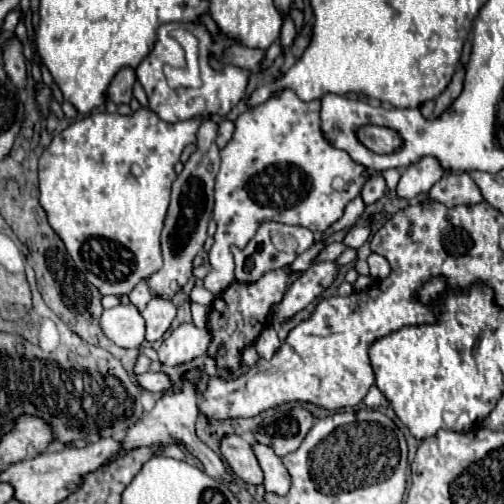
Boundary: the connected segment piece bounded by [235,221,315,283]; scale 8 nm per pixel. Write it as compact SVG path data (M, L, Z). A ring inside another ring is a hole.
M263 223L259 227L259 231L255 233L255 237L249 241L249 245L245 249L239 249L235 251L235 279L239 283L255 283L255 279L261 279L267 271L273 271L273 269L281 269L281 267L287 267L295 261L297 255L301 255L305 249L309 249L311 245L315 243L315 237L309 229L305 227L285 227L281 223ZM297 233L301 233L301 241L295 237ZM293 239L297 239L297 243L293 243Z

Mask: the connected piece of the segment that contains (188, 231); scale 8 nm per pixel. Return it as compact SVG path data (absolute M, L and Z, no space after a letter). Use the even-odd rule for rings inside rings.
M205 121L197 133L197 149L191 153L183 171L173 183L171 205L167 213L167 221L161 233L161 249L163 249L163 267L147 279L153 295L163 299L173 299L173 295L189 281L191 277L191 261L197 253L201 253L203 241L207 237L207 225L211 221L213 209L213 185L219 171L219 147L215 145L217 123Z

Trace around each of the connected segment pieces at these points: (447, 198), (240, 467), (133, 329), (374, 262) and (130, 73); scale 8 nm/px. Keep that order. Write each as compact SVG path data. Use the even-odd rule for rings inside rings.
M445 173L429 191L429 197L445 203L447 207L453 205L477 205L483 201L483 195L469 173Z
M227 435L221 441L221 455L229 463L235 477L245 483L261 485L263 483L263 469L251 451L251 443L239 435Z
M131 303L105 309L99 323L107 339L115 345L123 349L141 349L145 341L145 321Z
M371 253L367 257L367 263L369 263L369 269L371 269L371 279L375 279L375 281L379 281L379 279L383 279L391 273L391 267L389 267L387 259L383 259L377 253Z
M123 67L113 83L109 85L109 93L107 93L107 99L113 101L113 103L129 103L133 99L133 85L135 85L137 77L135 77L135 69L133 67Z

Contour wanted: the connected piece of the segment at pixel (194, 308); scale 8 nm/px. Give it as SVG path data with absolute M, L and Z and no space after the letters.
M191 303L191 313L193 313L193 323L199 329L207 329L207 315L209 315L211 307L207 305L199 305L199 303Z

